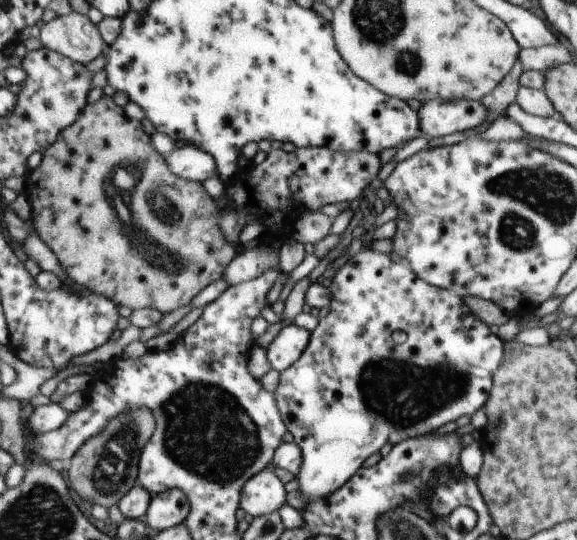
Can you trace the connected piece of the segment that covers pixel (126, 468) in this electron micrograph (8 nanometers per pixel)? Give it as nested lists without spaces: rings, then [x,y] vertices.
[[[149,406],[131,408],[127,414],[118,416],[107,426],[107,431],[93,436],[74,456],[68,474],[72,488],[85,500],[113,508],[135,488],[140,480],[141,458],[149,440],[157,432],[157,418]]]

